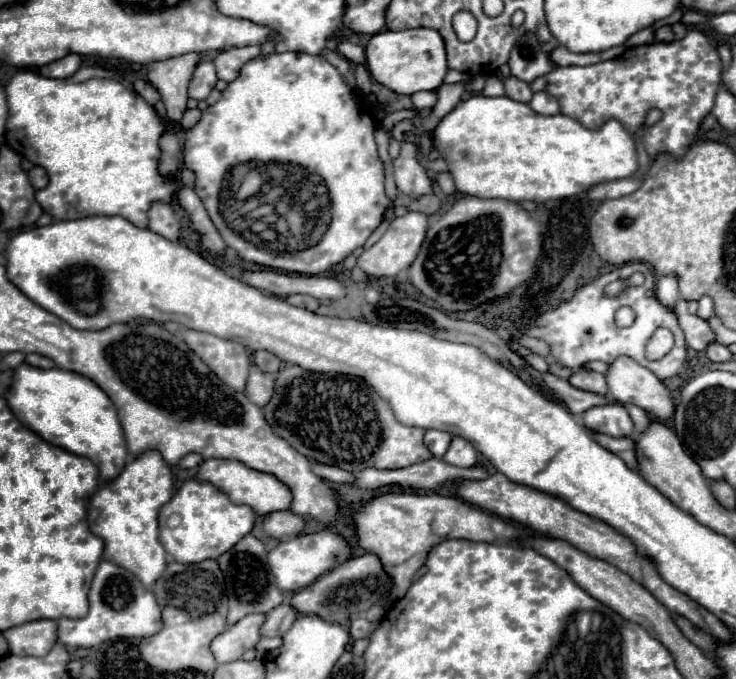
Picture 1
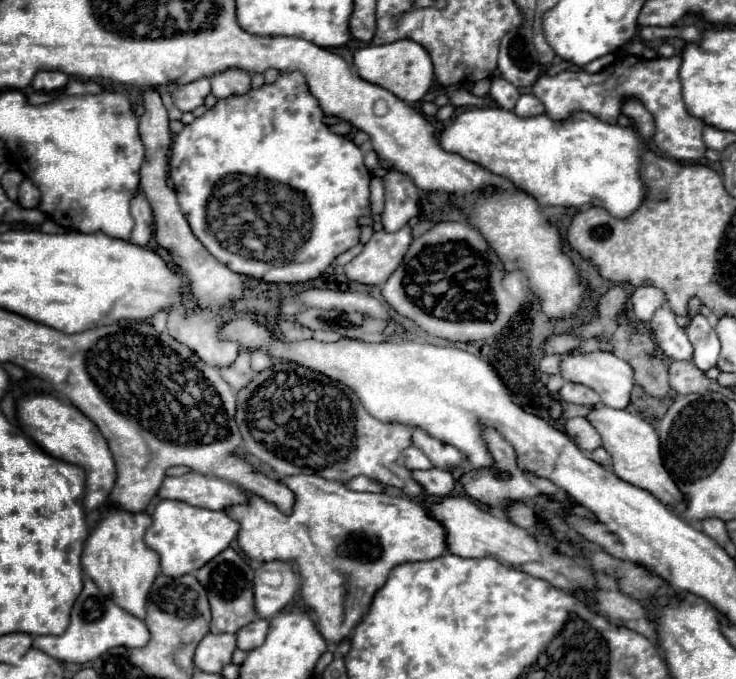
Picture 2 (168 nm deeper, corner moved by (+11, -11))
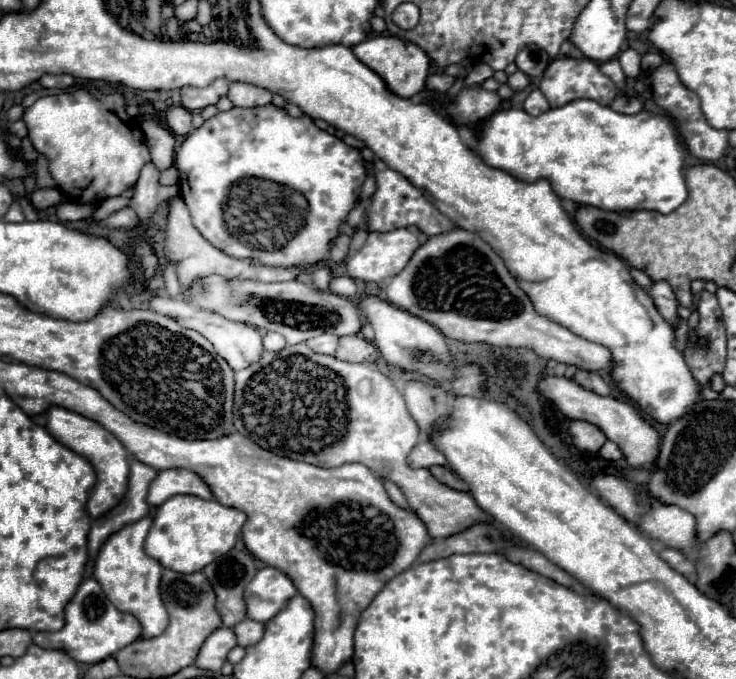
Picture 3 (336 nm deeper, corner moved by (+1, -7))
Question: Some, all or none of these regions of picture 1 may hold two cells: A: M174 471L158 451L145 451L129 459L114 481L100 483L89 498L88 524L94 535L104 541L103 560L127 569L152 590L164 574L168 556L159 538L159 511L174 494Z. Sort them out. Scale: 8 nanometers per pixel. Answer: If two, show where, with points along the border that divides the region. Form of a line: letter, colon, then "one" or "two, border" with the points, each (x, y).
A: one

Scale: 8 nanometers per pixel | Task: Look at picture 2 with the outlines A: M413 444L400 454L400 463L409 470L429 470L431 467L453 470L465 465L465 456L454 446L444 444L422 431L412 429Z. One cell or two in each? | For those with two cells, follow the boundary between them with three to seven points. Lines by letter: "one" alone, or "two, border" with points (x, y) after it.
A: two, border (411, 445), (416, 445), (433, 466)

